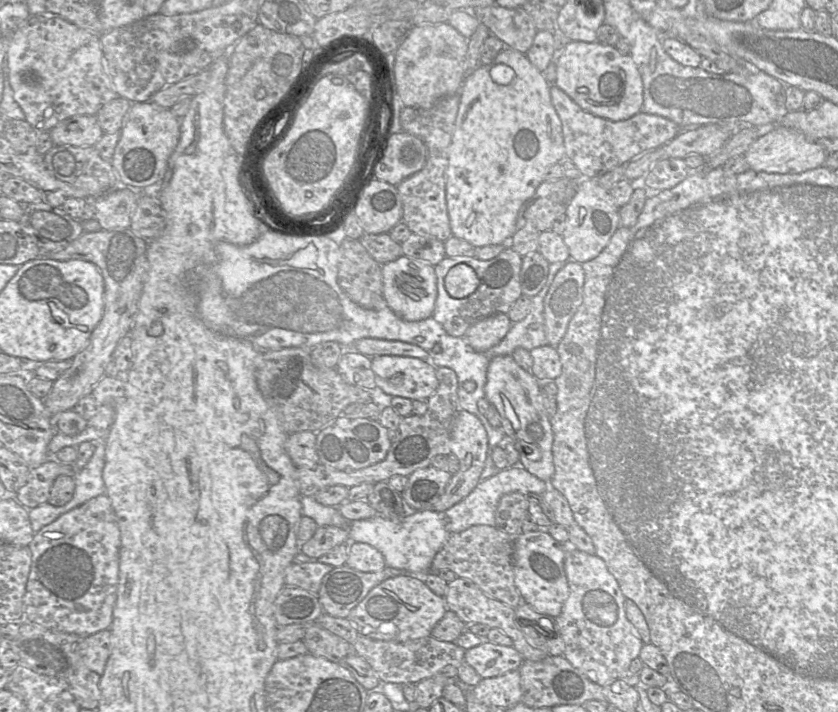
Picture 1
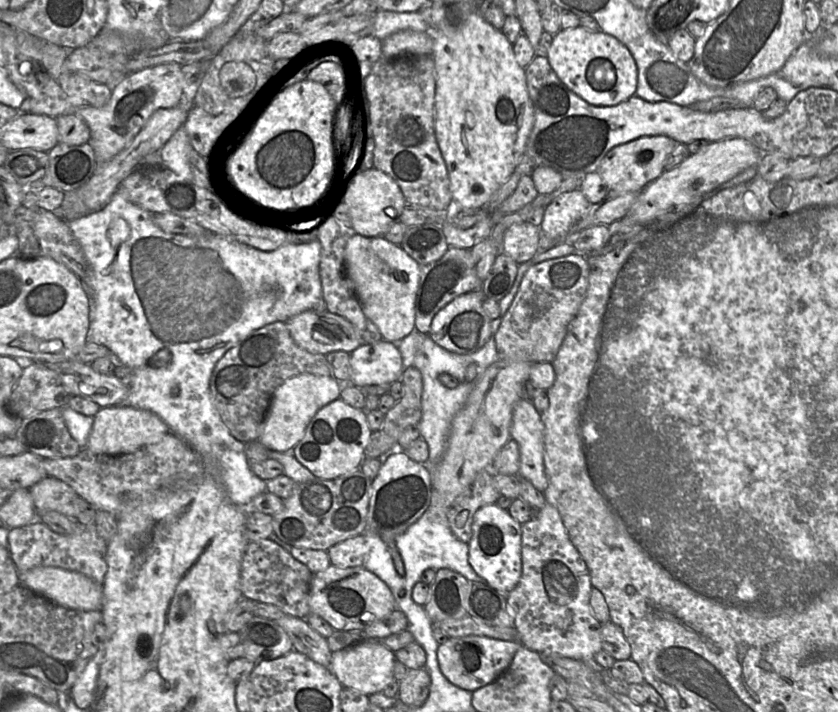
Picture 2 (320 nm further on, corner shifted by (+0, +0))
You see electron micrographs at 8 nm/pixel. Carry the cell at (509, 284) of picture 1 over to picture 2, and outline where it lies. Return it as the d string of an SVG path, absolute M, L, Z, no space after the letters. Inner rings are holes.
M449 247L438 261L421 266L415 299L416 330L423 335L428 335L434 316L443 307L460 295L481 290L482 282L477 276L470 249Z

